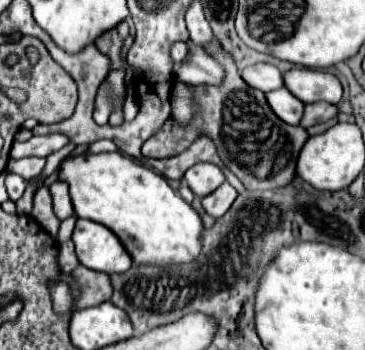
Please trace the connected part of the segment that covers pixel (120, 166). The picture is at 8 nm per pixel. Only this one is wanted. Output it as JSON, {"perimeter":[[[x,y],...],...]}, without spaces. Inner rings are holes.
{"perimeter":[[[120,151],[98,153],[98,155],[82,153],[74,159],[62,161],[60,179],[68,181],[70,185],[70,197],[76,215],[80,219],[92,219],[100,225],[106,225],[122,241],[134,265],[178,265],[194,261],[194,257],[200,255],[202,249],[200,237],[204,231],[204,223],[198,211],[190,203],[186,203],[160,173],[140,163],[134,163],[128,155]]]}

